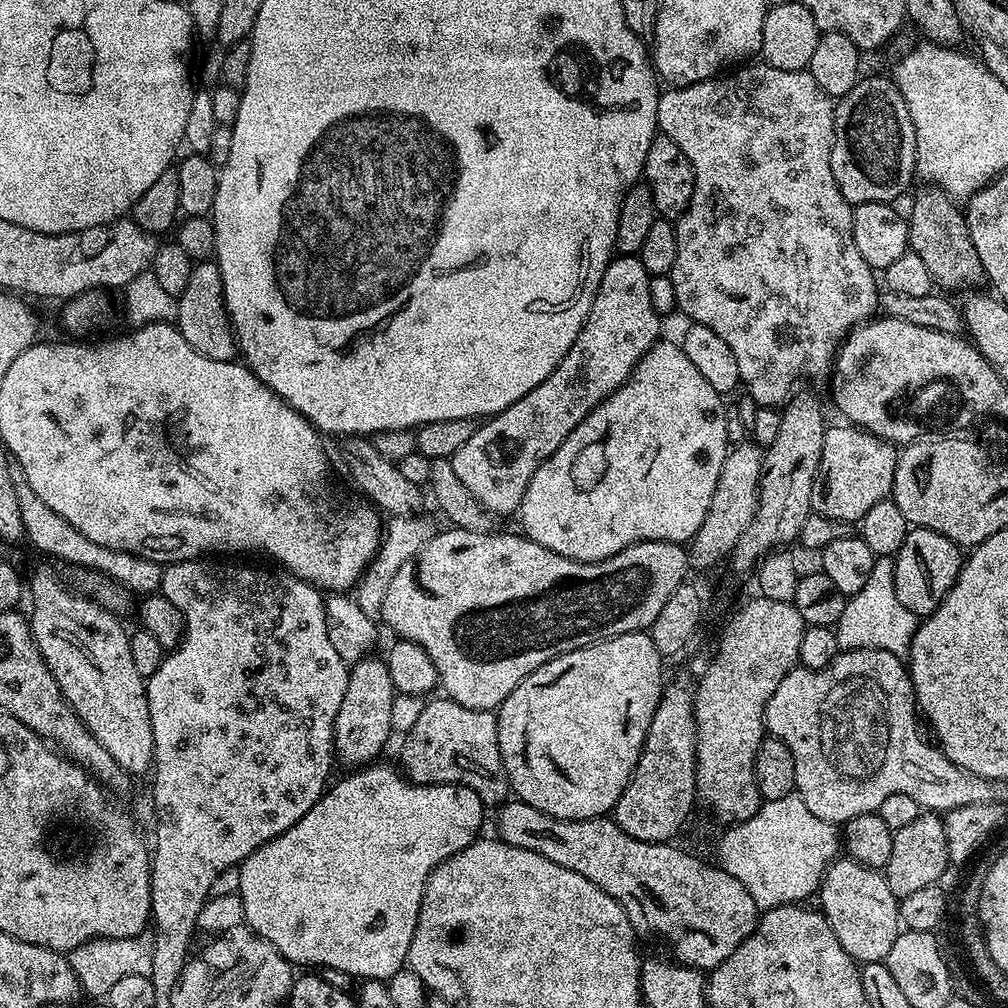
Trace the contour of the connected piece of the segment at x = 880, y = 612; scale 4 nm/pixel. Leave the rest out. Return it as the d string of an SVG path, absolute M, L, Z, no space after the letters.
M893 557L877 558L870 570L870 578L866 578L866 586L848 597L846 610L842 610L842 618L834 625L840 649L877 648L901 658L907 657L918 627L918 617L906 610L902 602L898 602L894 586L895 569L896 562Z

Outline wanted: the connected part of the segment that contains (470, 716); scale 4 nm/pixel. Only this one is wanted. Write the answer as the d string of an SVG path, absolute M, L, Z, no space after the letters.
M429 699L418 722L403 733L399 767L418 784L461 784L474 790L486 806L503 805L510 789L498 746L496 712L475 712L453 700L439 699Z

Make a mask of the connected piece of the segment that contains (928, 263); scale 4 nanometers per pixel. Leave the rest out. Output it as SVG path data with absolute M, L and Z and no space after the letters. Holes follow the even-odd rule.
M935 186L925 187L925 192L916 196L912 204L912 213L907 213L908 246L911 251L922 258L922 263L930 270L933 281L940 284L949 293L959 288L972 290L985 283L986 277L982 258L978 258L978 250L974 250L974 242L970 242L967 215L962 211L953 197L948 196ZM975 284L980 284L976 285ZM952 291L952 292L951 292Z

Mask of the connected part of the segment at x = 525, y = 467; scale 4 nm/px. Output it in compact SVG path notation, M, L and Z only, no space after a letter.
M620 254L608 264L586 322L574 338L574 346L558 366L526 398L485 419L476 432L451 457L454 474L462 486L493 517L508 516L519 509L530 478L566 442L566 438L592 411L618 391L632 370L661 339L662 317L650 302L650 277L639 255Z

